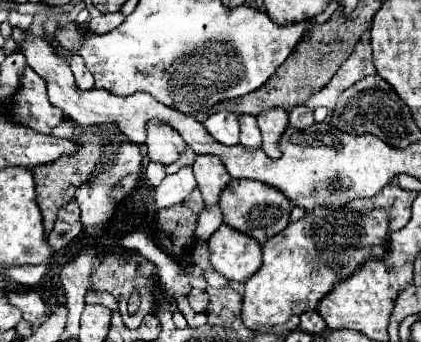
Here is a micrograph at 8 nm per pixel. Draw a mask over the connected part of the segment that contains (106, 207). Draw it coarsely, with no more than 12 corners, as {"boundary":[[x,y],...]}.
{"boundary":[[118,144],[114,160],[76,188],[84,228],[104,226],[110,194],[122,178],[142,174],[138,144]]}

